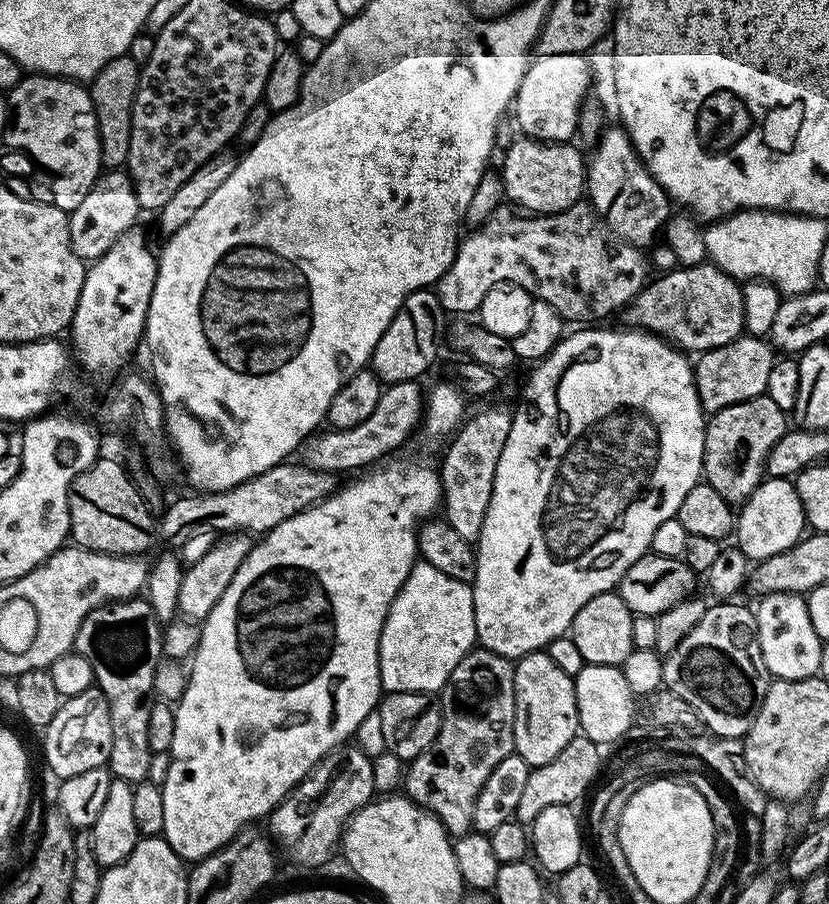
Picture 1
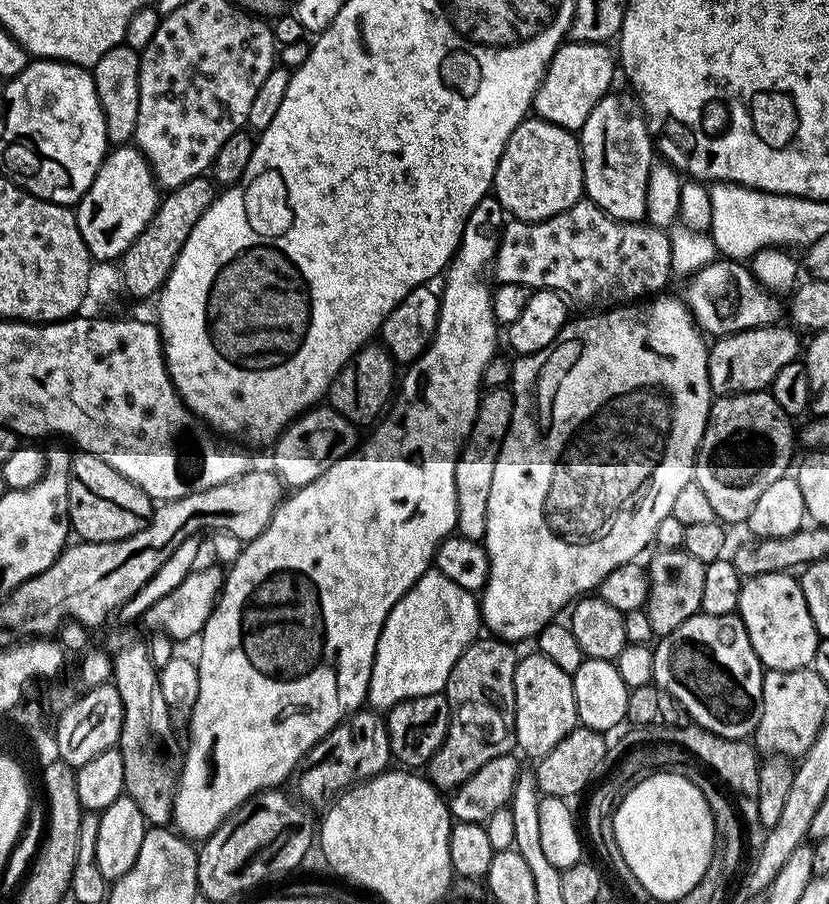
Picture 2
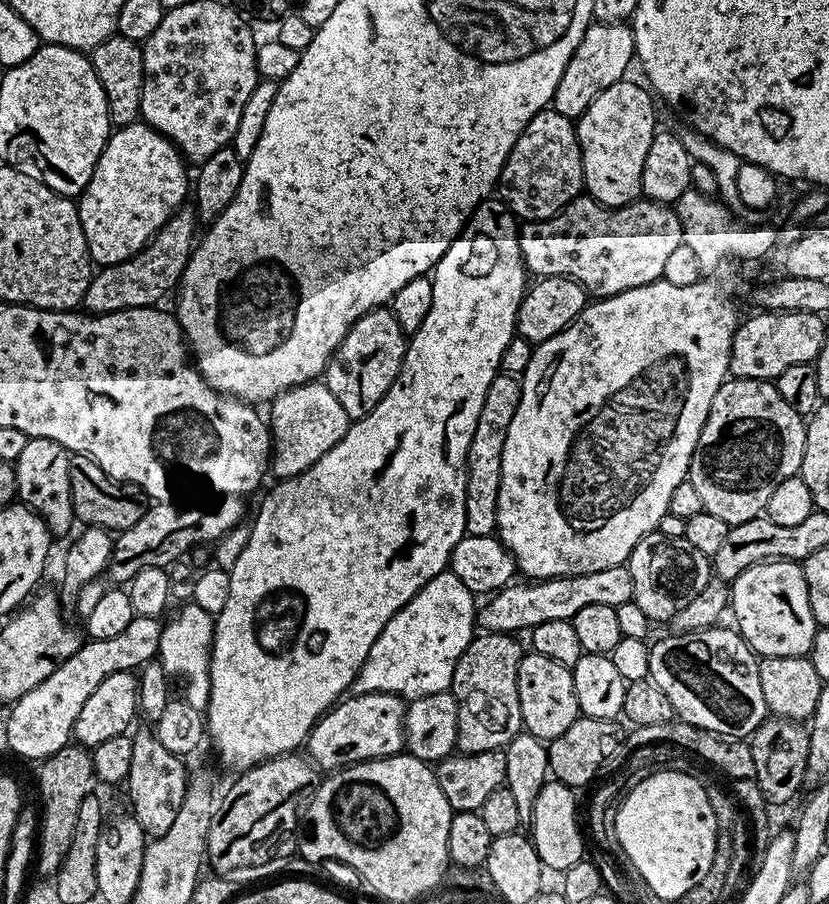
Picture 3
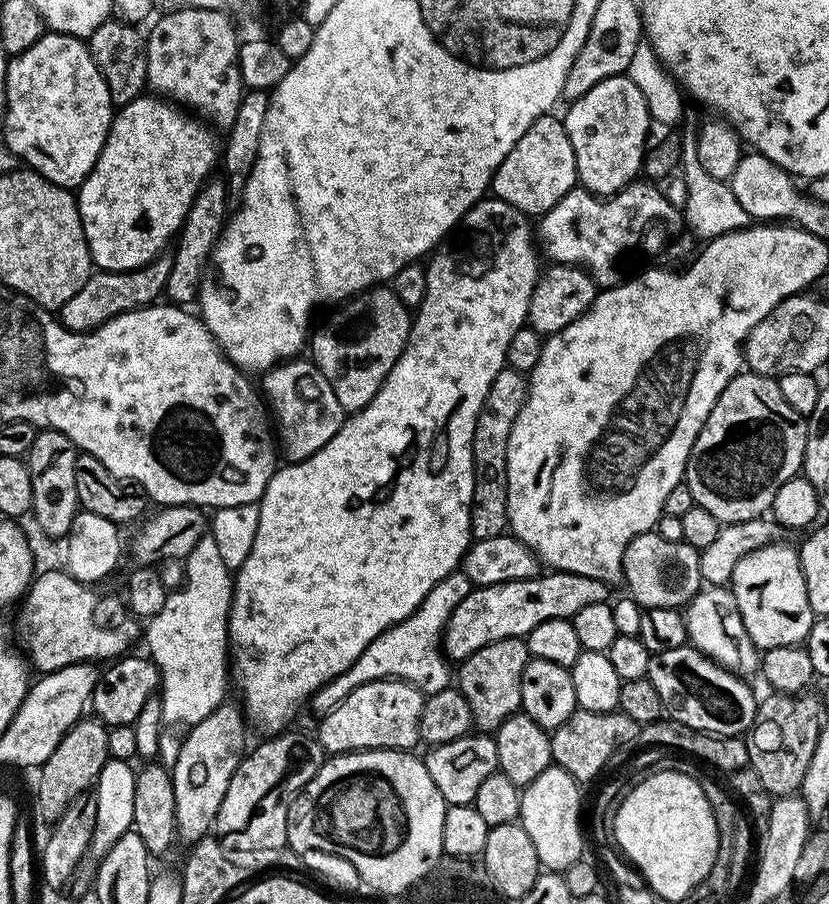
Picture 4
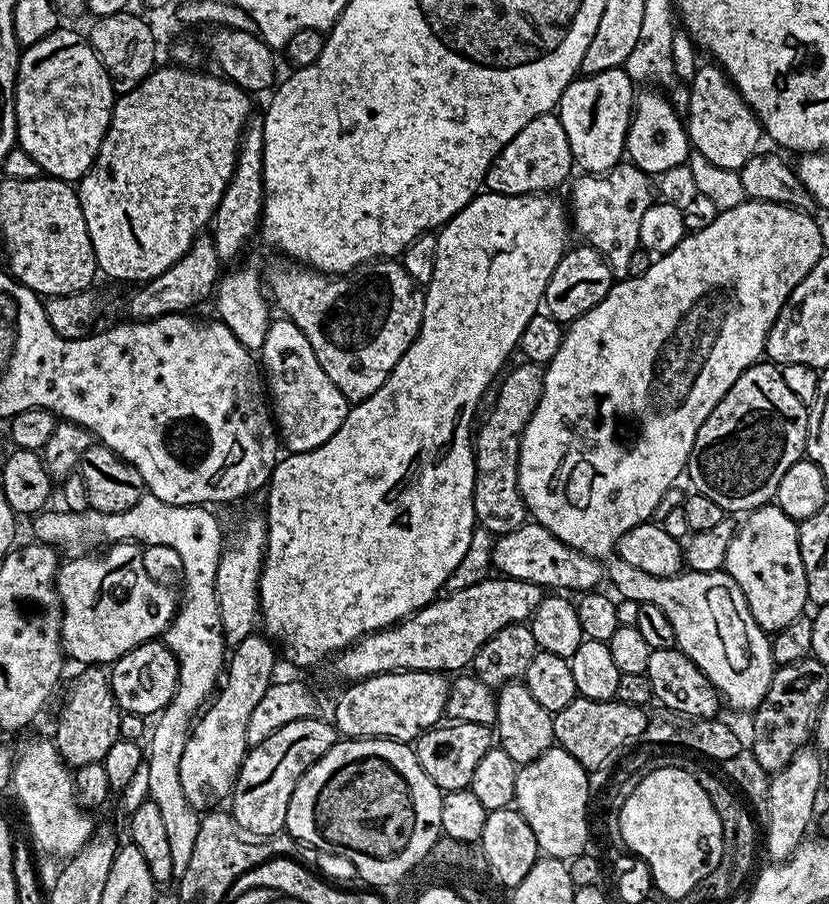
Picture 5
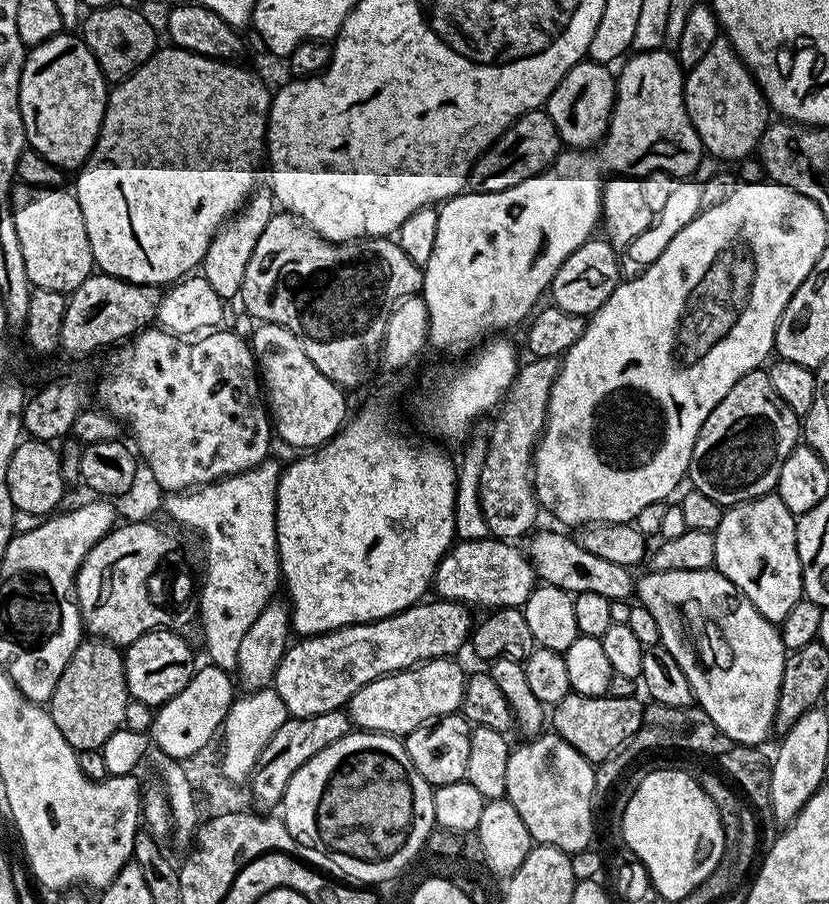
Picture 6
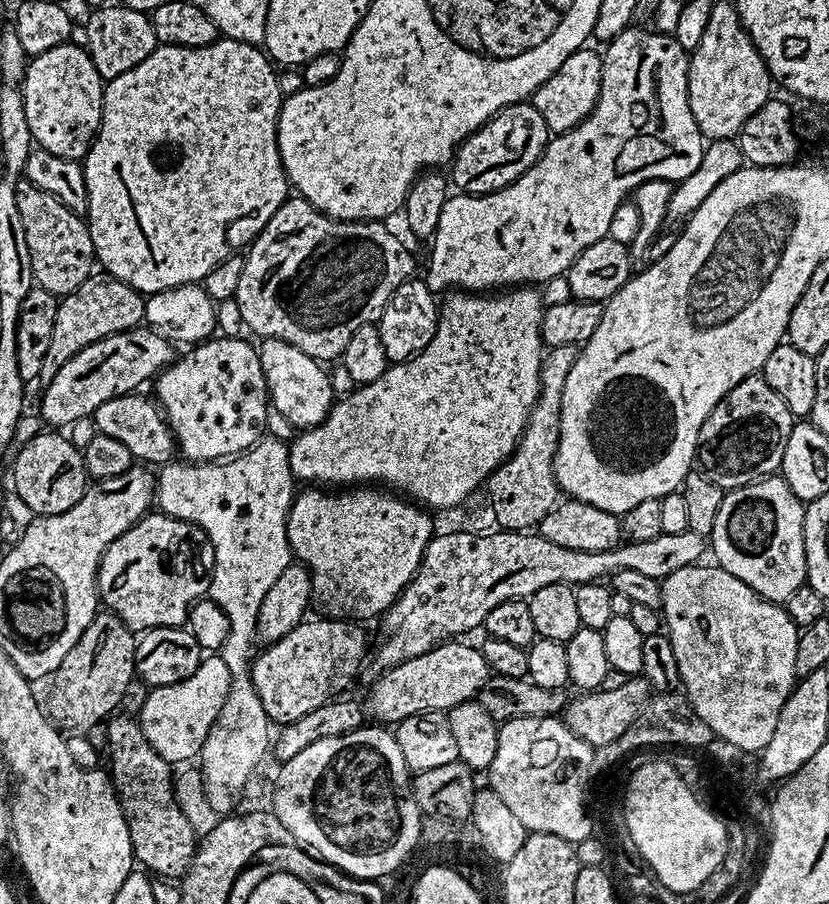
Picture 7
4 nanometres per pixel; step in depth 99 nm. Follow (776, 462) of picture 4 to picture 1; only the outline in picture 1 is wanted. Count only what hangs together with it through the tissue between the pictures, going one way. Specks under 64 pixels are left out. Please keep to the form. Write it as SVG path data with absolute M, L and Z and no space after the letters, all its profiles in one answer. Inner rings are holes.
M768 395L755 396L746 402L726 406L711 413L704 430L704 470L703 479L722 498L729 502L743 502L749 494L765 479L766 465L770 450L786 431L786 414L778 410Z

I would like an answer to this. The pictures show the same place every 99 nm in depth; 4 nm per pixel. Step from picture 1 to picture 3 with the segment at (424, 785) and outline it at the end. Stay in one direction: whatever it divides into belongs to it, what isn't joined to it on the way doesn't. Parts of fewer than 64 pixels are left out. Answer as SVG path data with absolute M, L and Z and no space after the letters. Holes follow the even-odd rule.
M489 632L473 635L470 646L454 666L450 691L458 702L457 749L461 753L505 749L522 731L522 714L518 702L518 666L522 649L515 635Z

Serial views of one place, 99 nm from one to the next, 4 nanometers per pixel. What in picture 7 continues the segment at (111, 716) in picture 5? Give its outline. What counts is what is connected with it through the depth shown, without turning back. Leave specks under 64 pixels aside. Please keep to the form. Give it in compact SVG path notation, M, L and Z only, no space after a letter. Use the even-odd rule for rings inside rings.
M107 610L97 611L96 617L82 630L82 638L74 642L74 647L70 649L70 654L62 658L62 666L51 677L52 697L46 700L46 708L50 713L51 719L57 725L73 724L73 729L88 730L95 724L103 725L117 711L116 707L124 704L124 695L128 688L134 682L136 676L136 642L137 637L131 628L128 628L122 621Z

